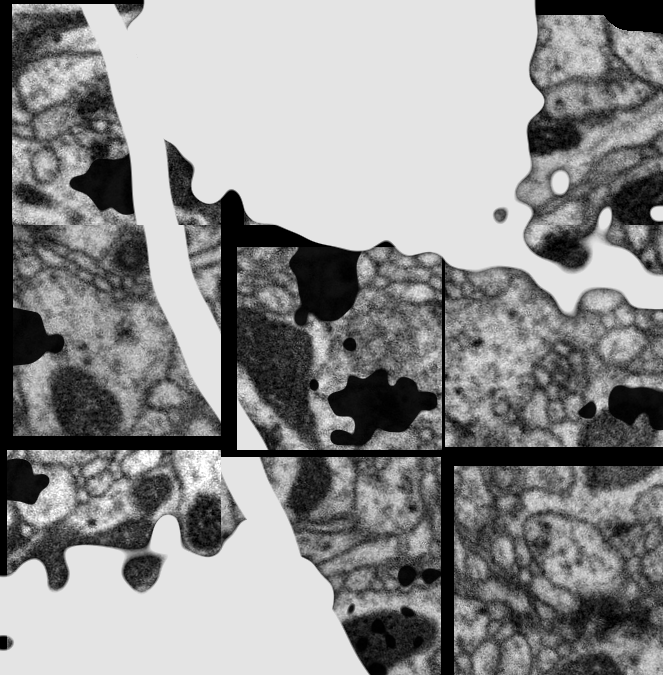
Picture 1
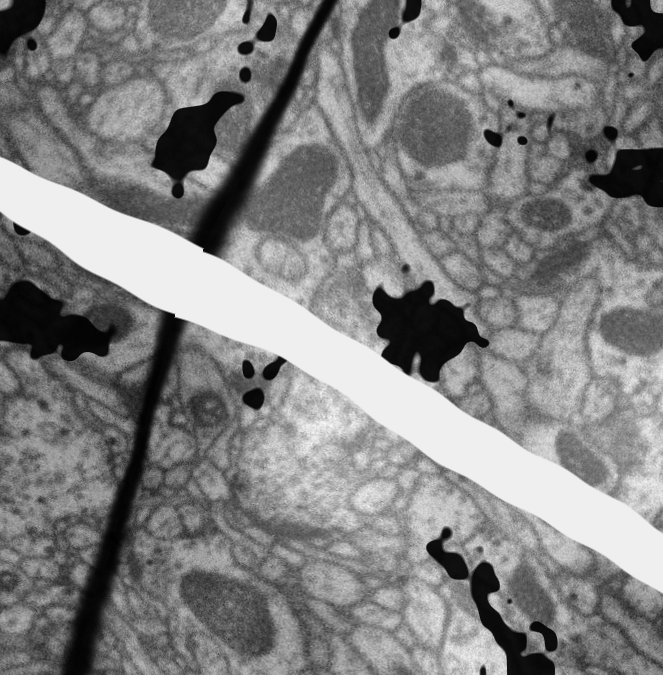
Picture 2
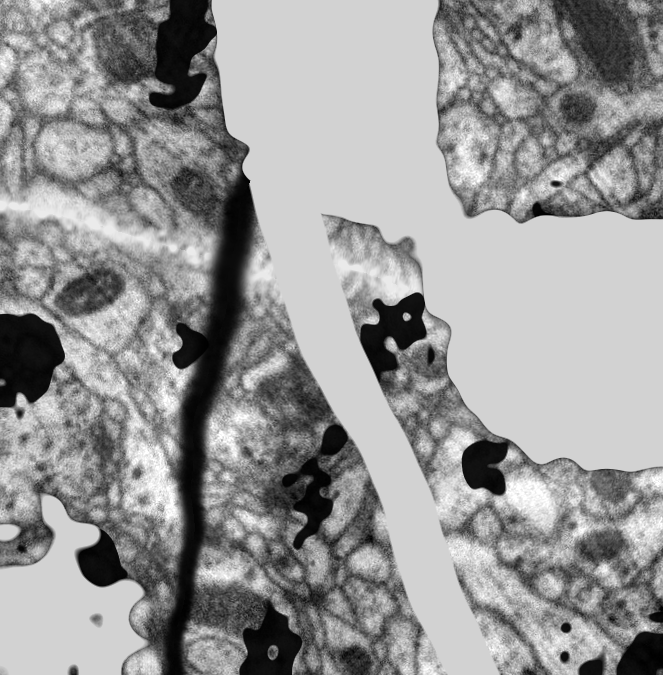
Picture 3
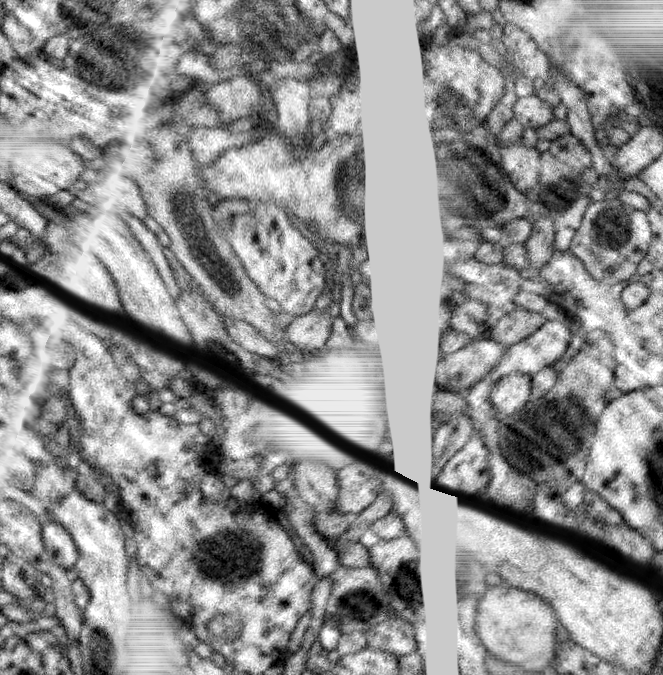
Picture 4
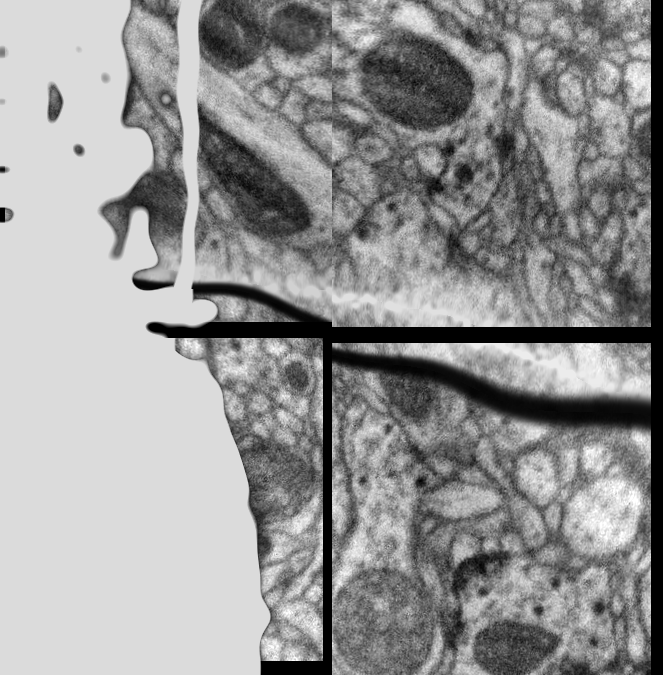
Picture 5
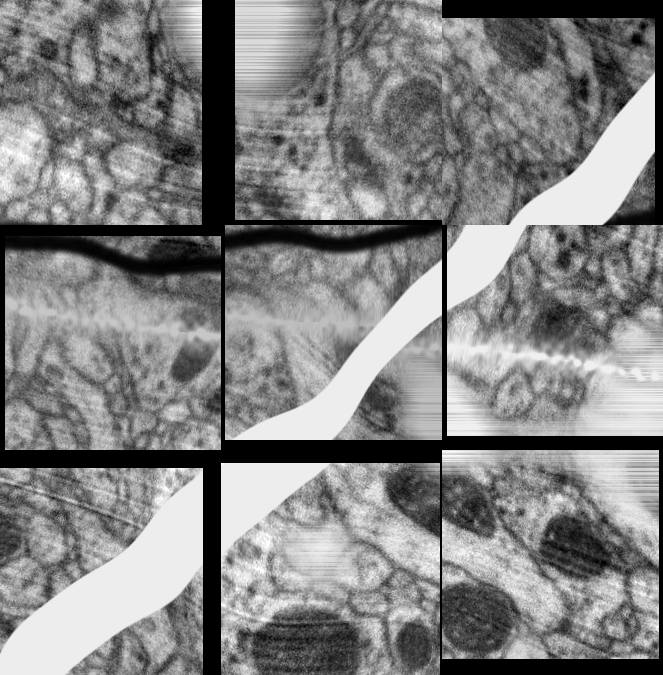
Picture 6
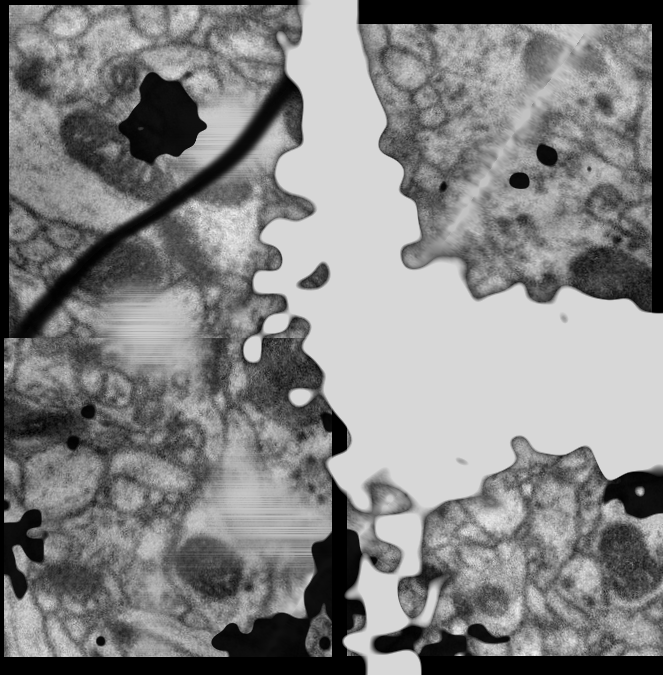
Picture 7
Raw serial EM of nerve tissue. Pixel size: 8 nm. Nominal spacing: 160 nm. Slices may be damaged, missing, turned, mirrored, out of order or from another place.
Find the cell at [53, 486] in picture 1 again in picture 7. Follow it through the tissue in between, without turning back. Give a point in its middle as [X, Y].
[63, 480]

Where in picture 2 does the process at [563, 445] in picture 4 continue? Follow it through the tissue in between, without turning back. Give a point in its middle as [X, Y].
[558, 372]

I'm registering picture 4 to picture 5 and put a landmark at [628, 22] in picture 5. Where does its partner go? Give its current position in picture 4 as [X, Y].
[12, 630]

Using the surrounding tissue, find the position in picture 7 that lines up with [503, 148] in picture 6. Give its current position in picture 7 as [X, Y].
[569, 463]

